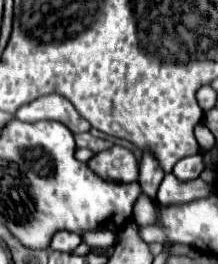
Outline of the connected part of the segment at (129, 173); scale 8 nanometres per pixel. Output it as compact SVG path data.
M114 145L102 153L96 153L88 161L88 167L106 181L120 181L120 179L124 183L138 181L138 161L132 151L120 145Z

